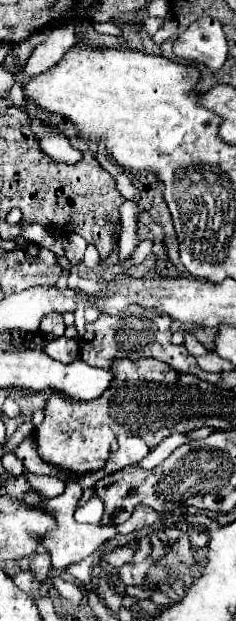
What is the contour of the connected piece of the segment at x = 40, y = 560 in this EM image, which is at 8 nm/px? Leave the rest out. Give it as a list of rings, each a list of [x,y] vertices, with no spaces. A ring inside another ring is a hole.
[[[37,554],[37,556],[30,561],[30,570],[39,578],[39,580],[41,580],[41,582],[47,578],[49,566],[51,566],[49,554]]]

